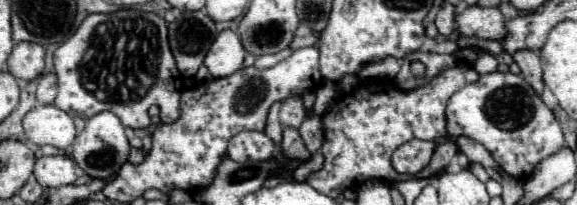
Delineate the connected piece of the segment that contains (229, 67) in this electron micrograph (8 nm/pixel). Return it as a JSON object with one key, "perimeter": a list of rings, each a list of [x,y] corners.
{"perimeter":[[[225,29],[213,41],[205,57],[205,67],[211,71],[213,77],[227,77],[241,69],[243,59],[245,59],[245,49],[241,45],[239,35],[231,29]]]}

